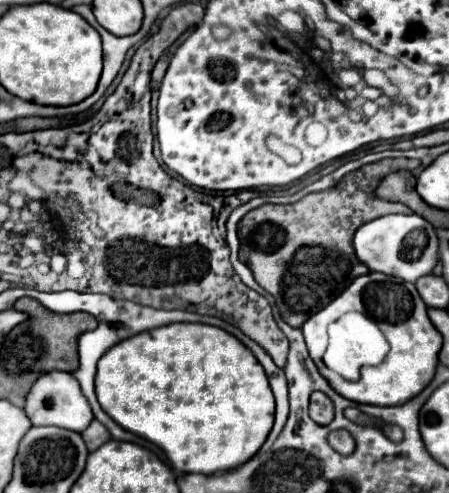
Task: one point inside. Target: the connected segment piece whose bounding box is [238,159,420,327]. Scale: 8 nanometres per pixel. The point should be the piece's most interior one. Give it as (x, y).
(271, 235)

